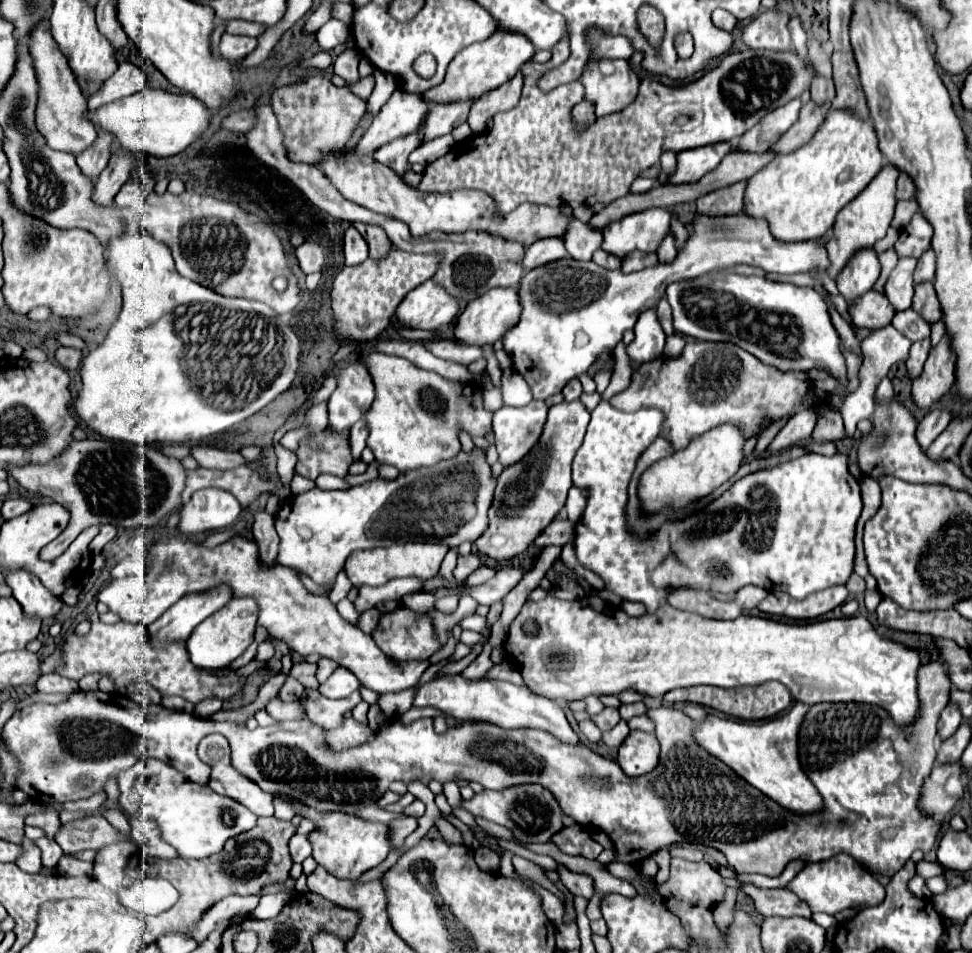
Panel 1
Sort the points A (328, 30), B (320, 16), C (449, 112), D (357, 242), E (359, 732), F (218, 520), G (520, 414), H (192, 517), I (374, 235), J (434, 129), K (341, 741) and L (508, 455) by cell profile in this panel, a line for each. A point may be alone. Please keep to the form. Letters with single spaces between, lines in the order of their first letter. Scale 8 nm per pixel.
A
B
C J
D
E K
F H
G L
I

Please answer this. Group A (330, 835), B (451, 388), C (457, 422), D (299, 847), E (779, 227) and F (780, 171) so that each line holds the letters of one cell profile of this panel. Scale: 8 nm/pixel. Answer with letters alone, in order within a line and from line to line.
A
B C
D
E F

